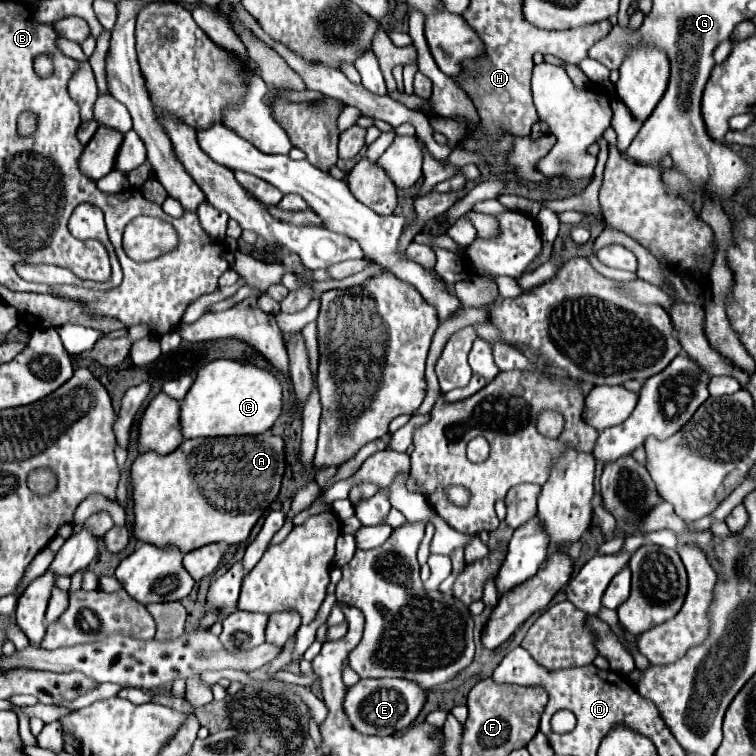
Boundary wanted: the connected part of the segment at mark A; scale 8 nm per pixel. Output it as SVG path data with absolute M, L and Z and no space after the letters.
M242 435L242 437L202 437L186 439L168 455L142 453L130 467L130 485L134 499L134 537L156 547L178 547L190 553L208 543L238 545L248 539L260 515L270 507L280 491L284 475L284 441L276 435Z

